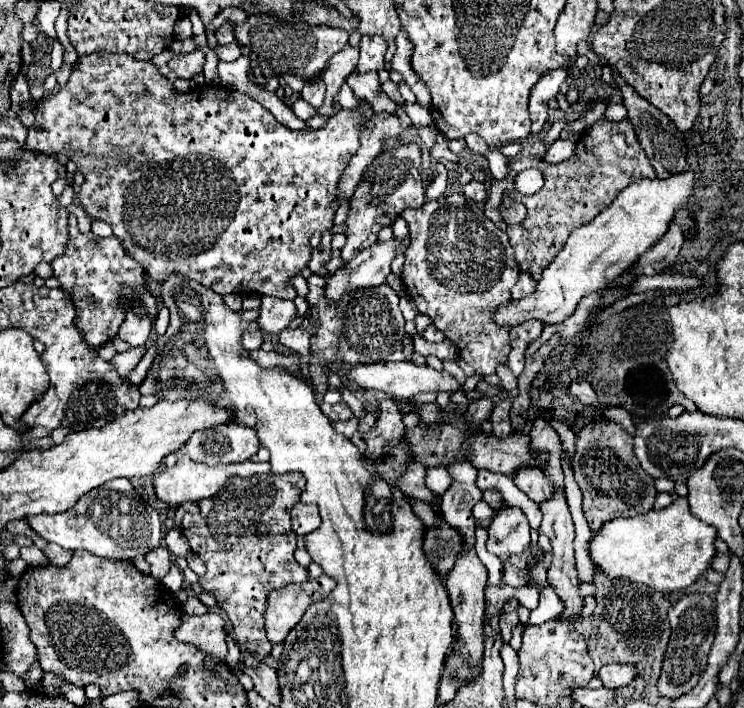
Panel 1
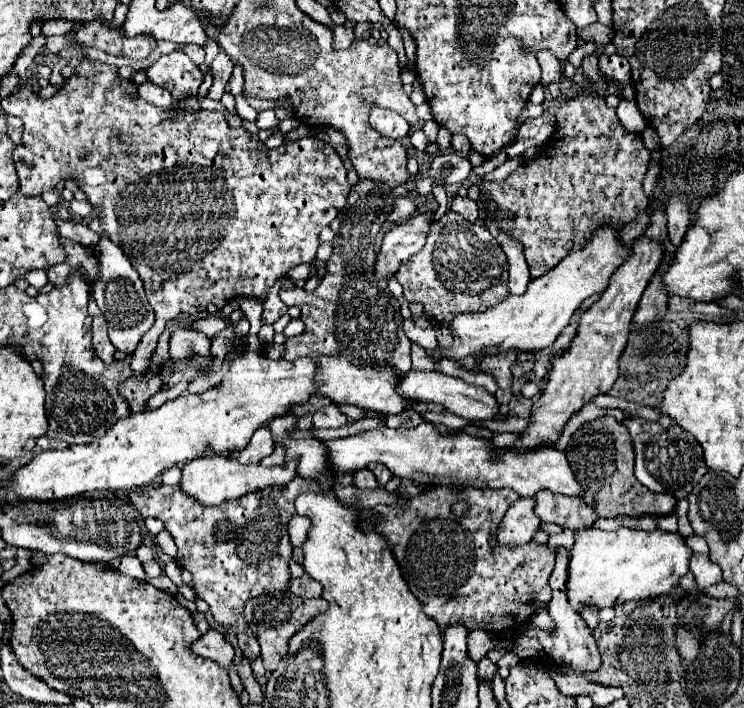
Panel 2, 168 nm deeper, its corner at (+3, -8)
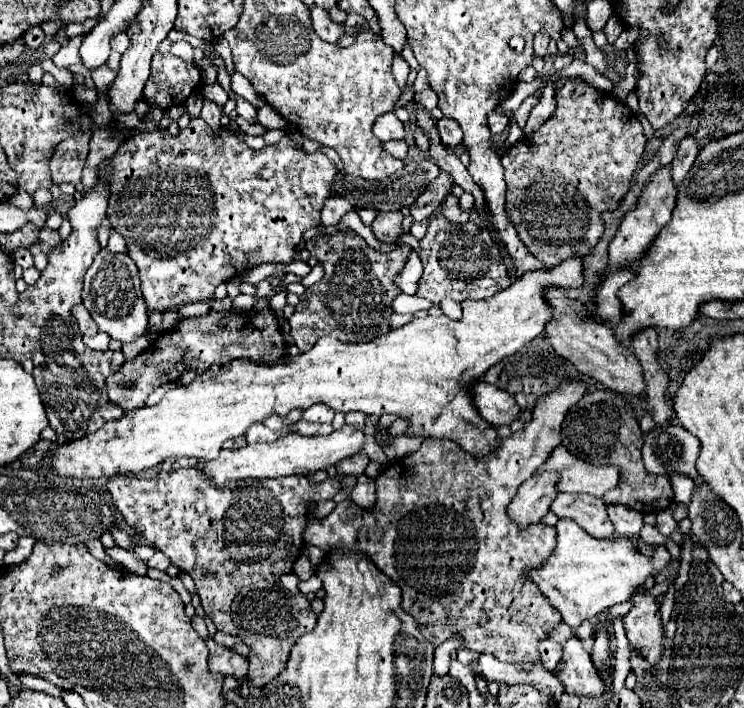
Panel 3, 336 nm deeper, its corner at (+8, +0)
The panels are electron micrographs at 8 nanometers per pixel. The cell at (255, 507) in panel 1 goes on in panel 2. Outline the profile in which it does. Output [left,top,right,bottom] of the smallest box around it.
[127,476,311,636]

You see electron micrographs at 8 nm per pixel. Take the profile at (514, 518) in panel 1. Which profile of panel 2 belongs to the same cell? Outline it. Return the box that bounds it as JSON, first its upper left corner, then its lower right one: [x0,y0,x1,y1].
[497,498,541,546]

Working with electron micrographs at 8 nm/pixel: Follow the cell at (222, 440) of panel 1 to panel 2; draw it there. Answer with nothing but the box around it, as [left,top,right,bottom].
[231,426,275,464]

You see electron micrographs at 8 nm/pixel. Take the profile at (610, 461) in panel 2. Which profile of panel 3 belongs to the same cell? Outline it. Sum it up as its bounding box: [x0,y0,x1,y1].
[562,390,672,514]

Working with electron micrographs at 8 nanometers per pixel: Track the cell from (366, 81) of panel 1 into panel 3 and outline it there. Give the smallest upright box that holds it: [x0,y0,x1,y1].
[374,112,404,142]

